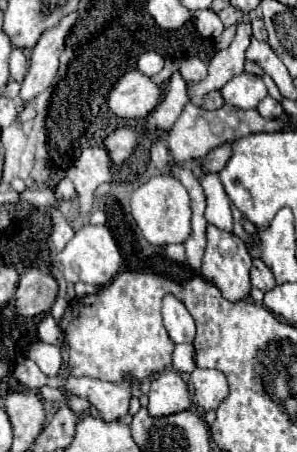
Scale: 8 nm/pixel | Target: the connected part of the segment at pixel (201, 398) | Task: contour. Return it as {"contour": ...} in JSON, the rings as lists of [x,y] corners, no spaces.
{"contour":[[[197,367],[191,373],[191,383],[193,383],[195,401],[205,411],[217,409],[229,395],[229,381],[217,369],[199,369]]]}

